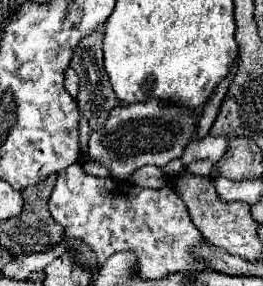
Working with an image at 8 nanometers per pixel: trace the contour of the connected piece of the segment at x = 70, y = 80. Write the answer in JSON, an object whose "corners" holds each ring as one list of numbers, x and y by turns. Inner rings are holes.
{"corners":[[67,69,67,73,65,73,65,89,71,93,71,97,77,97,77,91,79,91,79,77,75,75,73,69]]}

